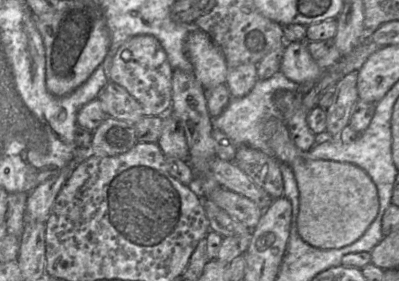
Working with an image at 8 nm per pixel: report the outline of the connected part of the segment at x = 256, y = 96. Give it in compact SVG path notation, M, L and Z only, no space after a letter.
M280 70L274 73L270 78L257 79L256 83L242 98L232 99L218 116L212 119L214 129L219 129L225 133L237 147L247 145L258 149L266 155L273 157L273 150L267 144L267 135L264 133L264 125L271 118L281 118L281 113L273 101L274 93L277 90L295 91L299 84L288 79Z

